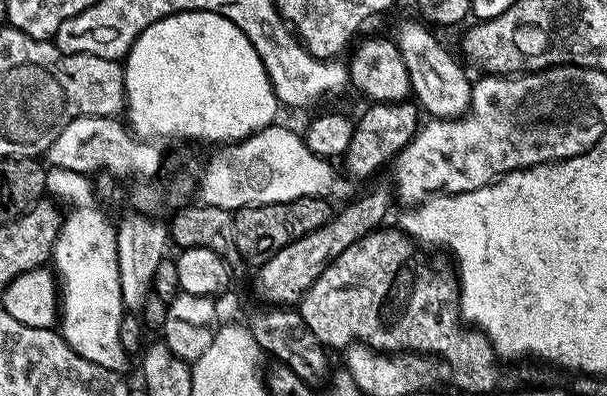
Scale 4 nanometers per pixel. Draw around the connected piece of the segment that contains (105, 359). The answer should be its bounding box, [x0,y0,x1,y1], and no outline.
[46,168,130,374]

